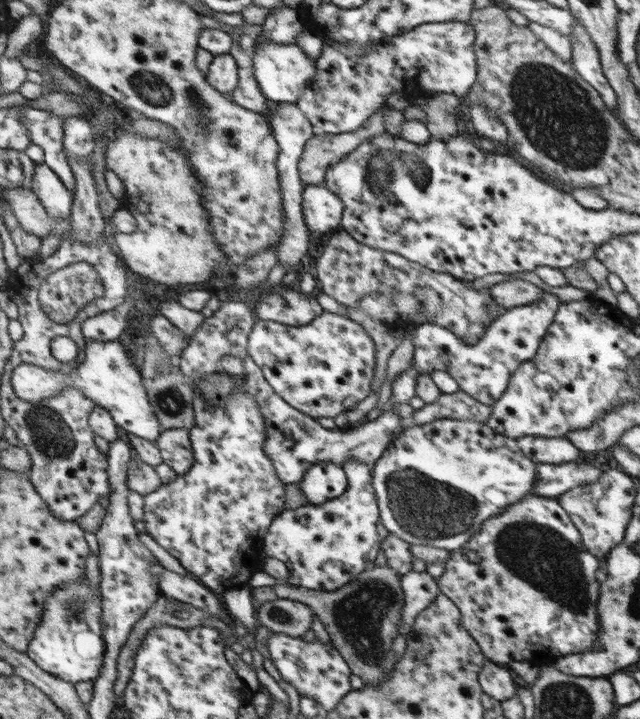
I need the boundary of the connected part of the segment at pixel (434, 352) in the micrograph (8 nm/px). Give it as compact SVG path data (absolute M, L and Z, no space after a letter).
M544 292L530 304L504 310L492 321L476 345L463 344L448 328L430 323L418 325L411 332L411 336L414 336L411 341L414 346L413 368L400 374L392 383L392 397L385 410L390 410L393 404L408 404L410 398L417 396L419 377L438 370L452 376L458 389L467 396L479 404L493 407L508 389L512 374L519 368L519 364L532 359L538 348L541 348L541 342L559 306L556 295Z

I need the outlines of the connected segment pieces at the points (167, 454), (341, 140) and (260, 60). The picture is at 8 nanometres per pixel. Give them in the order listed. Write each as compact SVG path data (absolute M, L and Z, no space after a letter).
M188 429L164 430L154 443L162 450L164 464L168 464L177 476L190 470L194 463L194 452Z
M384 111L372 115L365 124L350 133L314 135L298 161L300 180L304 185L320 185L326 180L330 165L354 151L366 138L386 132Z
M272 41L256 42L252 50L252 64L254 64L254 78L258 80L260 92L273 104L288 102L298 104L302 92L312 82L316 73L316 60L310 60L302 48L295 42L292 44L278 44Z

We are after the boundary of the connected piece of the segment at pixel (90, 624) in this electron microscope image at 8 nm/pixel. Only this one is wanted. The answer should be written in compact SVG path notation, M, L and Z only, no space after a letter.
M86 576L80 578L80 582L62 584L48 596L43 622L36 628L26 654L44 672L74 685L86 680L95 682L103 672L103 660L107 654L102 620L103 594L100 587L92 588Z

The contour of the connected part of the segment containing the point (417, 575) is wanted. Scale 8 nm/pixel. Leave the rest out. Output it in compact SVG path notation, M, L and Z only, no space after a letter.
M408 571L401 577L402 592L404 592L404 607L402 620L399 623L398 635L406 637L415 624L416 616L438 597L440 588L427 571Z

